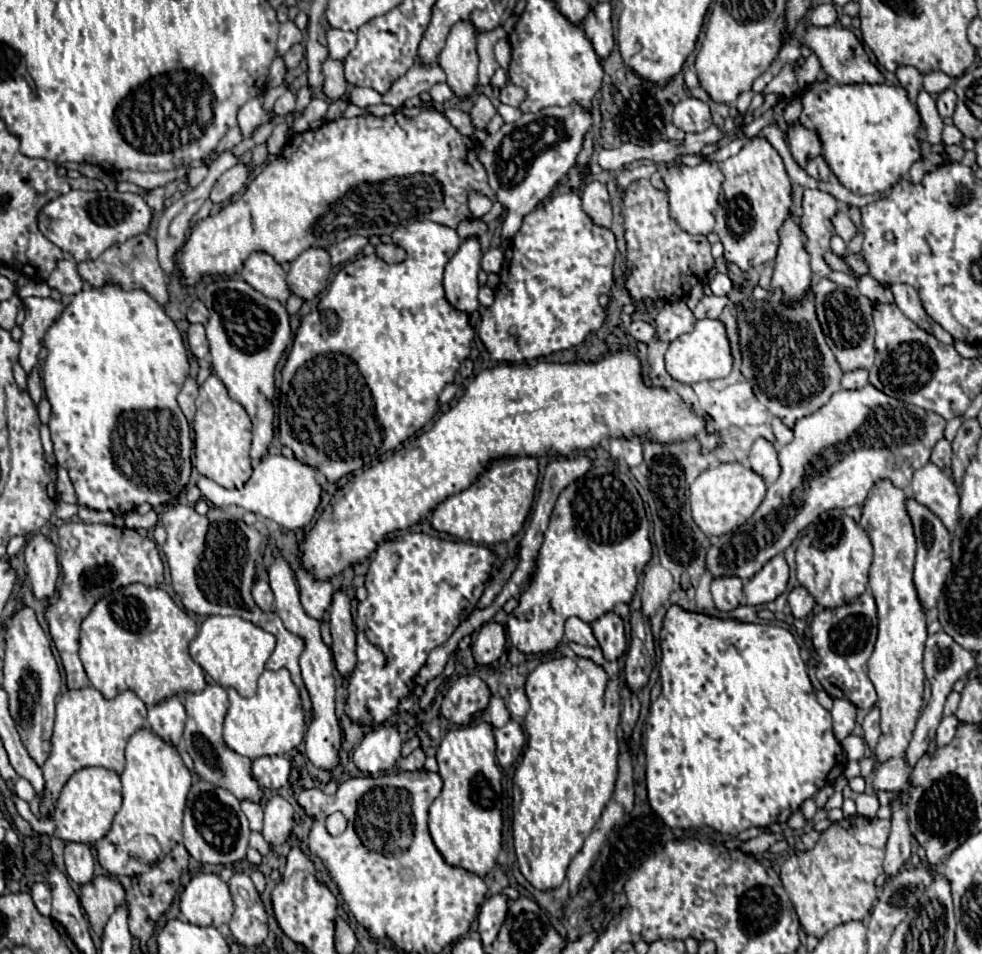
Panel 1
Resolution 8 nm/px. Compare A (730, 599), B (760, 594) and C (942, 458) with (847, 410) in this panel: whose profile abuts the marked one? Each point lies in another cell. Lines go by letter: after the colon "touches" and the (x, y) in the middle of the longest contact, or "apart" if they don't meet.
A: touches (730, 575)
B: touches (763, 566)
C: touches (933, 447)

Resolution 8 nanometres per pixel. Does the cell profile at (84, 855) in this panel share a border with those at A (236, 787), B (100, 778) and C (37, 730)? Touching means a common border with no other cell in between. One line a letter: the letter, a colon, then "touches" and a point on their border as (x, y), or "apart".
A: apart
B: touches (81, 843)
C: apart

